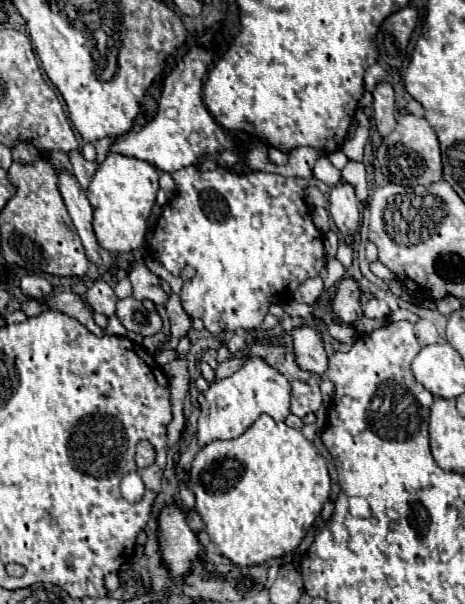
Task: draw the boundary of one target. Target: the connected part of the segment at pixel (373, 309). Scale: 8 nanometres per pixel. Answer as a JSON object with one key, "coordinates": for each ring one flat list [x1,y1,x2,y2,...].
{"coordinates":[[370,297,364,305,364,315,370,319,384,319,388,313,390,313,390,307,386,305,386,301]]}

